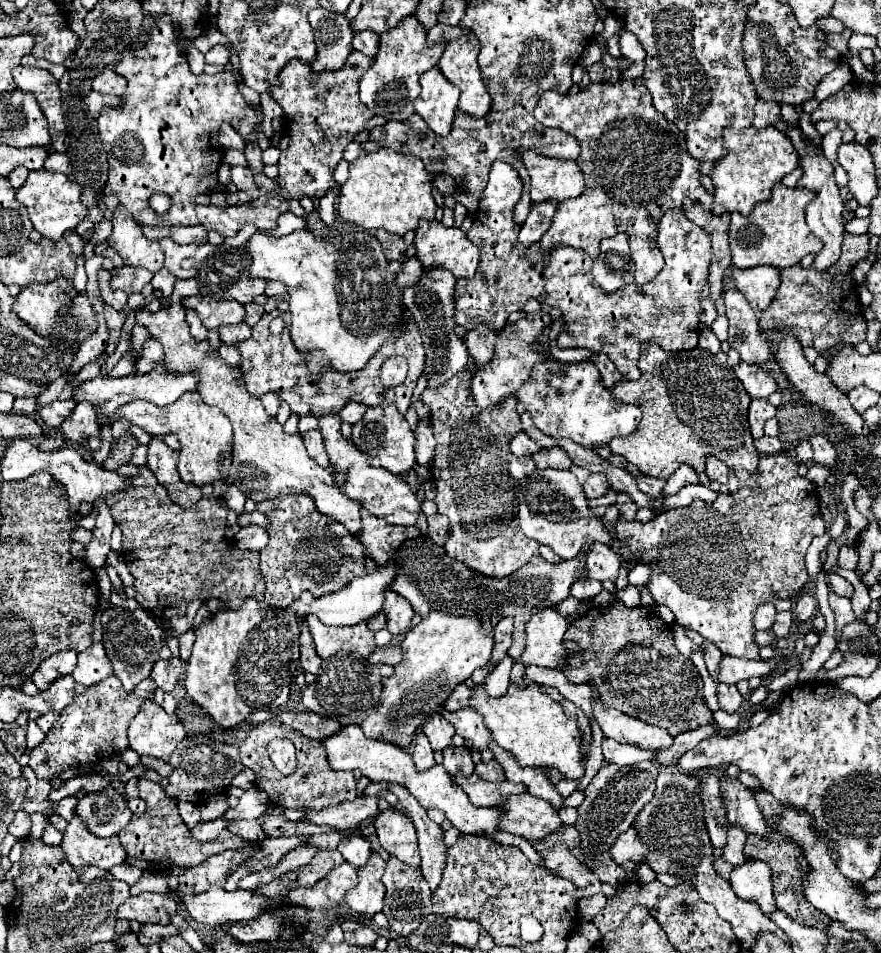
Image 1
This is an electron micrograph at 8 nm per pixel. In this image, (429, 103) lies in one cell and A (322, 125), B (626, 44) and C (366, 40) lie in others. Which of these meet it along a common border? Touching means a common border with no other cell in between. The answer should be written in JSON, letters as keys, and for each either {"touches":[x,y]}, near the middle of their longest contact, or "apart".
{"A":"apart","B":"apart","C":"apart"}

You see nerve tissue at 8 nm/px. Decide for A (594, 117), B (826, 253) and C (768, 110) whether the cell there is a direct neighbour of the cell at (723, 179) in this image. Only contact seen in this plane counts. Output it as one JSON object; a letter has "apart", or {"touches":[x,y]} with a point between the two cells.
{"A":{"touches":[714,213]},"B":{"touches":[794,147]},"C":{"touches":[761,128]}}

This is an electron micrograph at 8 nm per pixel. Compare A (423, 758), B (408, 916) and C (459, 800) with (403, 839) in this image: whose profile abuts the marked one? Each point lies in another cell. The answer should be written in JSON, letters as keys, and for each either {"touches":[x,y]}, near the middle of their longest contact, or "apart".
{"A":"apart","B":{"touches":[403,862]},"C":"apart"}

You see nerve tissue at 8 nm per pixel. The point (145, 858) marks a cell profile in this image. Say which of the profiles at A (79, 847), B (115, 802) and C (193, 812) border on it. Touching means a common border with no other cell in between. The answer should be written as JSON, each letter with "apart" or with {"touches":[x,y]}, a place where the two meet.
{"A":{"touches":[122,848]},"B":{"touches":[125,826]},"C":{"touches":[180,816]}}

